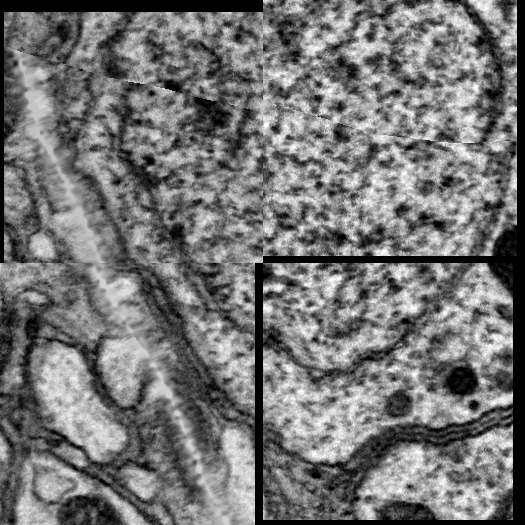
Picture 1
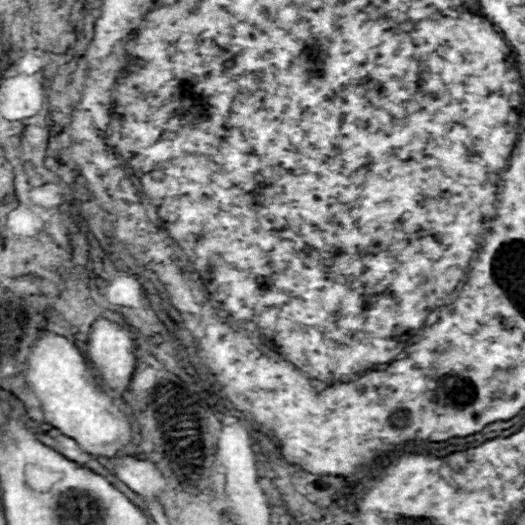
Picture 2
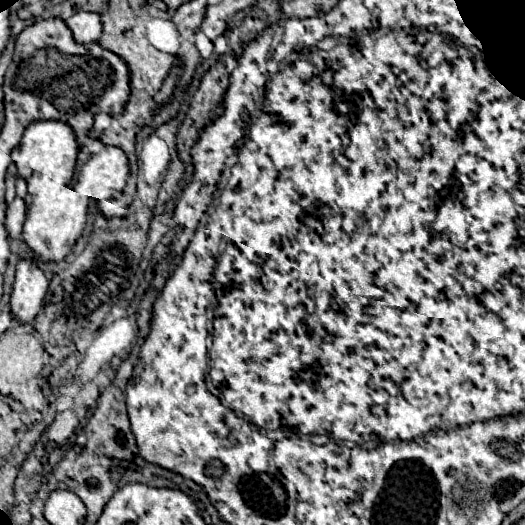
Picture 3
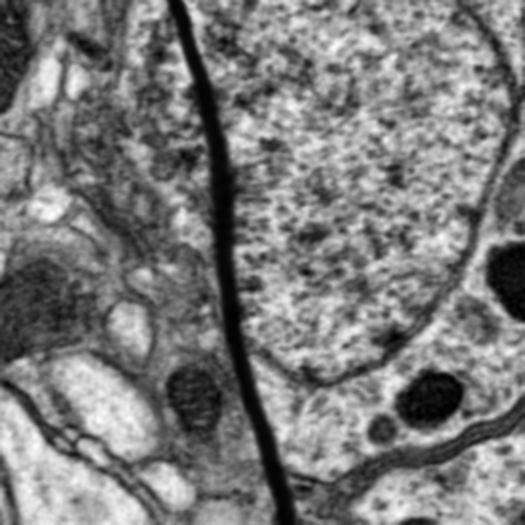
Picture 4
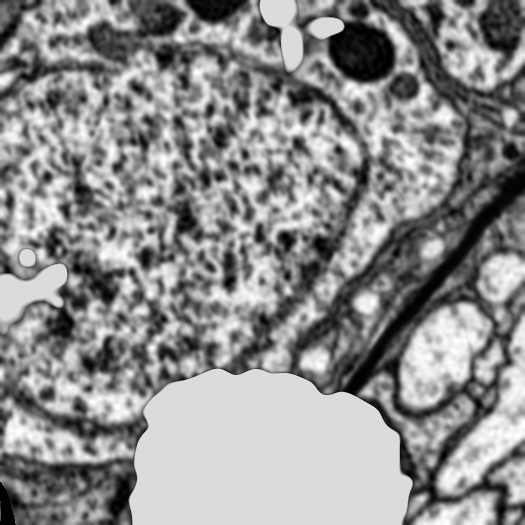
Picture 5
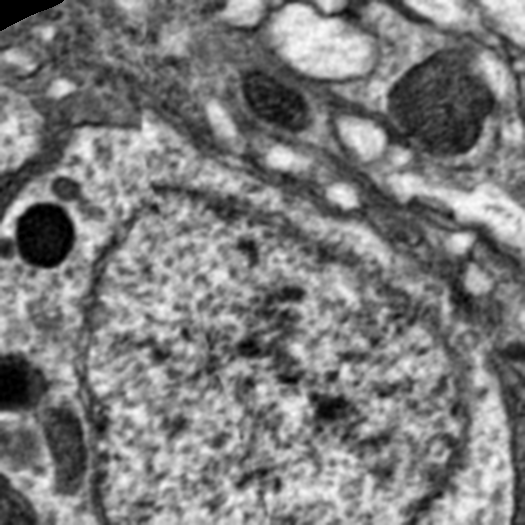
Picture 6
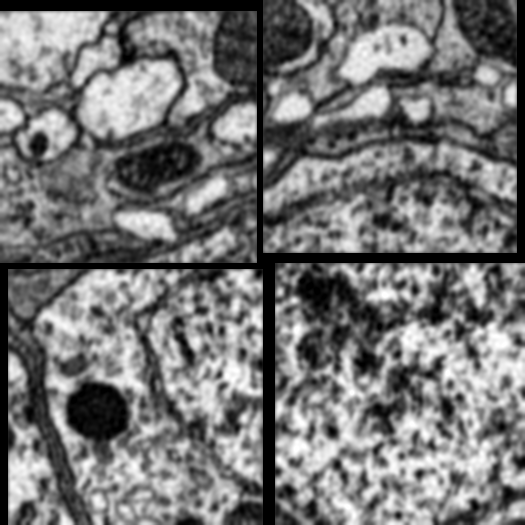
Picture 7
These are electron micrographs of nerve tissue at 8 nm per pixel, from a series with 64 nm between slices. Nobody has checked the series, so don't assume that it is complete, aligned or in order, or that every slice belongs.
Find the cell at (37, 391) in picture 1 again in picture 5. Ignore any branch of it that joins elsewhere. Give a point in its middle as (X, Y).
(436, 363)

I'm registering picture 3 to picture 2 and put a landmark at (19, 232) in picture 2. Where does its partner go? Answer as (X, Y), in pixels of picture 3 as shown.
(144, 36)

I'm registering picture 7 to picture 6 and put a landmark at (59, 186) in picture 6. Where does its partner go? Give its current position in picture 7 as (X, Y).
(70, 369)

